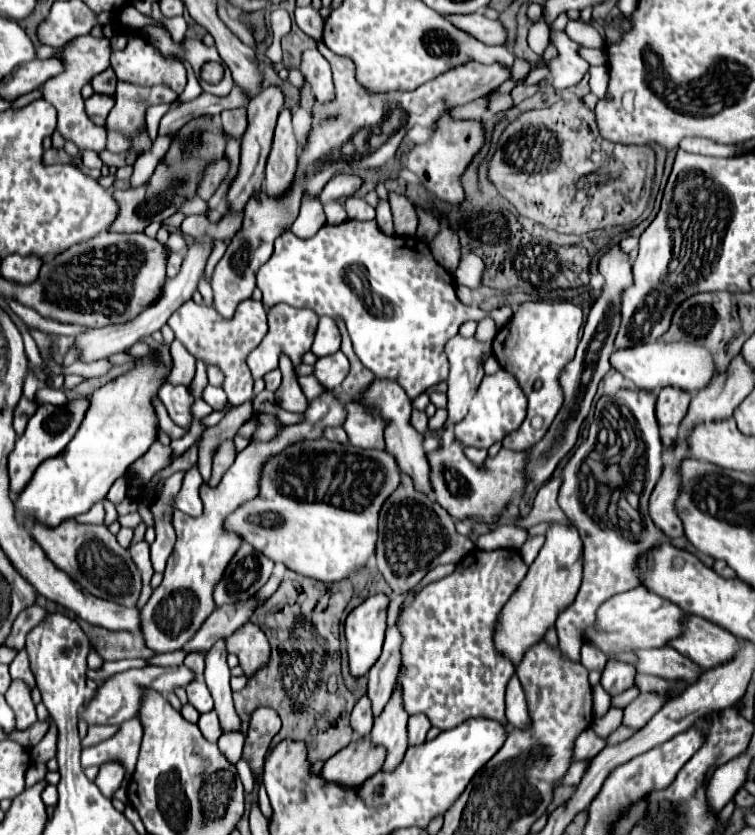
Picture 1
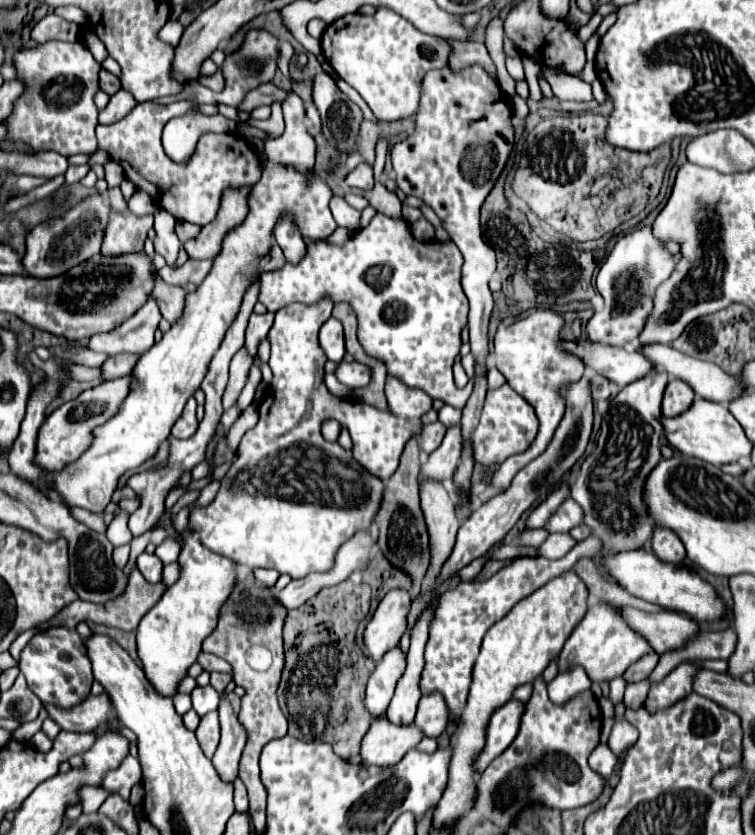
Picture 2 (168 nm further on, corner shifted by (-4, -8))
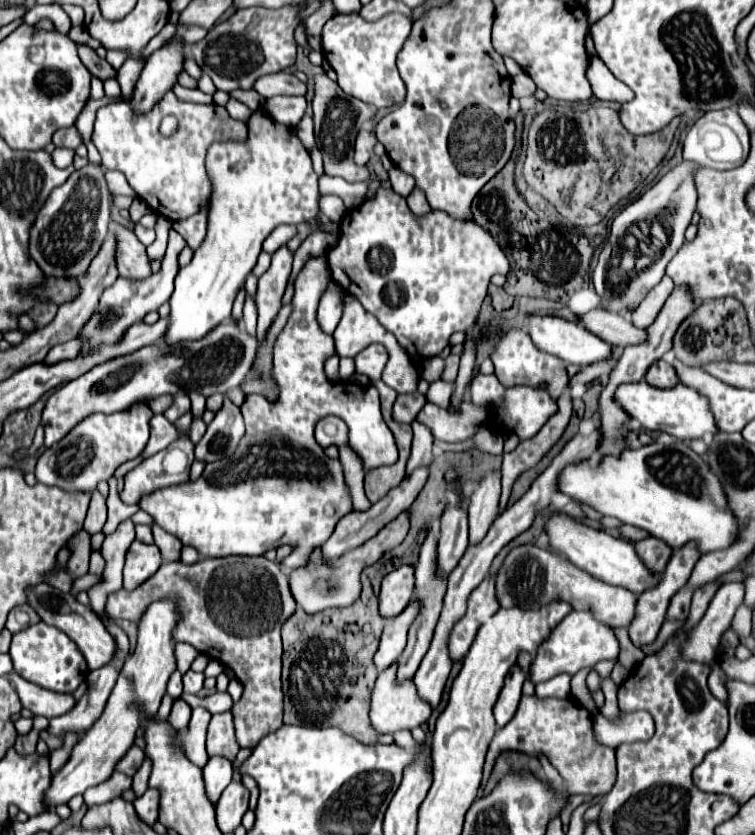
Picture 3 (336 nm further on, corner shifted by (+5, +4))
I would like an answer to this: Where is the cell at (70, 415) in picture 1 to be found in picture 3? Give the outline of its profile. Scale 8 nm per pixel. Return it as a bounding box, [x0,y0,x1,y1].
[42,321,258,447]

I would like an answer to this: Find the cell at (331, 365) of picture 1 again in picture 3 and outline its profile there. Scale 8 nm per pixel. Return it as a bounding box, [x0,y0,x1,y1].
[354,343,388,381]

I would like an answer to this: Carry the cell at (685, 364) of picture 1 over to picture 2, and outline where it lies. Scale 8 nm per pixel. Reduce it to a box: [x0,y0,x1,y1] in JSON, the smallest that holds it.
[563,341,655,387]

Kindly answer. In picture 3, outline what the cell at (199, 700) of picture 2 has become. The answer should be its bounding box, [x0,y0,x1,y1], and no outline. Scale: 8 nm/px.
[184,671,204,695]

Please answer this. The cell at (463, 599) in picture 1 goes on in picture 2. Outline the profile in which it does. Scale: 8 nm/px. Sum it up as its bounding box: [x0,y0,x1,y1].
[419,537,601,723]

